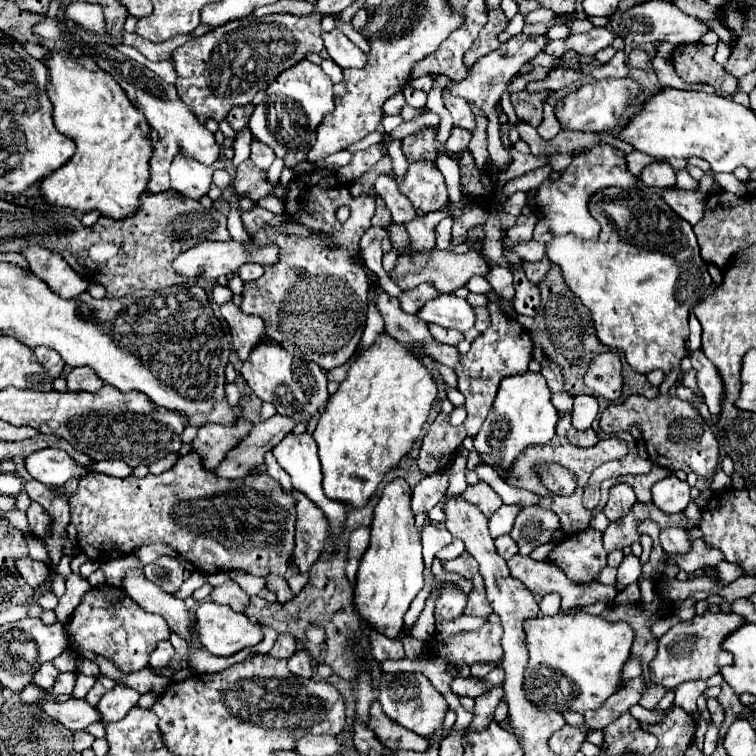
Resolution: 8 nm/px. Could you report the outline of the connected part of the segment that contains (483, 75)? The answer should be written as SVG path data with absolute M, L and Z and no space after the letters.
M517 34L513 38L509 38L507 42L501 44L501 48L497 48L495 52L479 58L479 62L475 62L475 66L471 68L471 72L467 74L465 80L461 82L451 82L449 86L445 86L443 90L451 90L451 94L459 96L459 98L465 98L467 102L475 104L477 108L481 108L487 118L489 118L489 128L487 128L487 134L489 134L489 156L491 156L491 164L495 170L503 170L509 166L509 154L505 152L503 144L501 144L501 138L499 138L499 118L495 114L495 104L499 102L499 98L503 96L507 84L517 76L519 68L533 60L539 52L543 52L543 46L547 46L549 36L547 34L539 34L539 36L525 36L525 34Z

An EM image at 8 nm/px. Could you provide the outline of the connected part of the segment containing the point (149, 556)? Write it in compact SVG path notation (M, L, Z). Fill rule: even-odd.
M145 544L145 546L141 546L139 550L133 552L133 556L139 558L139 562L141 562L143 566L151 564L157 556L163 556L163 554L173 554L173 556L177 556L177 552L175 552L171 546L165 546L165 544Z

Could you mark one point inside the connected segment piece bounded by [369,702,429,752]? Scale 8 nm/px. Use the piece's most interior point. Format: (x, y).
(394, 736)

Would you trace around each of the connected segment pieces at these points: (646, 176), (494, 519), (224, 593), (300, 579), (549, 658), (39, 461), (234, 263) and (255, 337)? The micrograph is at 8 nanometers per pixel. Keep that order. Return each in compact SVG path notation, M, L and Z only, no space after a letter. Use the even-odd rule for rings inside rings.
M653 162L641 172L641 182L647 188L653 186L675 186L675 170L667 162Z
M503 504L489 520L489 532L493 538L497 538L499 534L507 534L517 518L517 514L521 512L521 504Z
M229 580L229 582L221 584L221 586L215 586L211 596L213 596L213 602L231 606L235 612L245 612L245 608L251 602L249 594L243 592L243 588L237 582L233 582L233 580Z
M298 573L297 576L293 576L291 579L288 580L288 585L293 592L294 597L296 597L306 586L308 580L308 573Z
M585 612L579 614L555 614L555 616L537 616L525 622L525 630L527 630L527 648L529 648L529 664L527 664L527 674L525 674L525 684L523 690L527 694L527 698L531 700L533 706L535 700L545 702L543 698L535 696L535 672L541 666L547 666L555 672L565 674L567 678L573 680L573 692L575 698L571 700L571 710L575 712L585 712L585 710L597 710L611 694L615 694L617 690L623 688L623 666L629 660L629 650L631 650L631 642L633 642L633 630L625 624L625 622L607 622L601 620L601 616L591 616Z
M45 448L45 450L33 452L25 460L25 468L35 480L51 488L59 488L69 478L81 478L83 474L89 472L87 466L75 464L67 452L57 450L57 448Z
M227 240L227 242L201 242L193 248L189 248L187 252L179 254L173 262L173 268L187 276L189 280L195 278L209 278L209 280L217 280L219 276L231 276L235 274L243 264L247 262L255 262L261 266L273 266L275 260L279 260L279 248L275 248L275 244L267 244L267 246L255 246L255 242L245 244L245 242L237 242L237 240Z
M227 302L221 306L221 314L229 324L231 336L233 336L233 346L235 352L239 354L241 360L247 360L251 350L265 340L267 332L263 326L263 320L259 316L249 316L243 314L241 308L237 308L233 302Z

